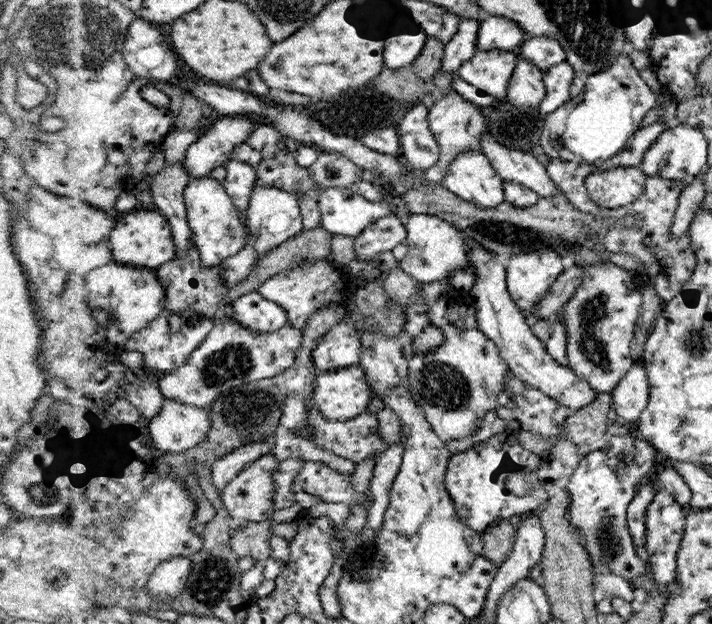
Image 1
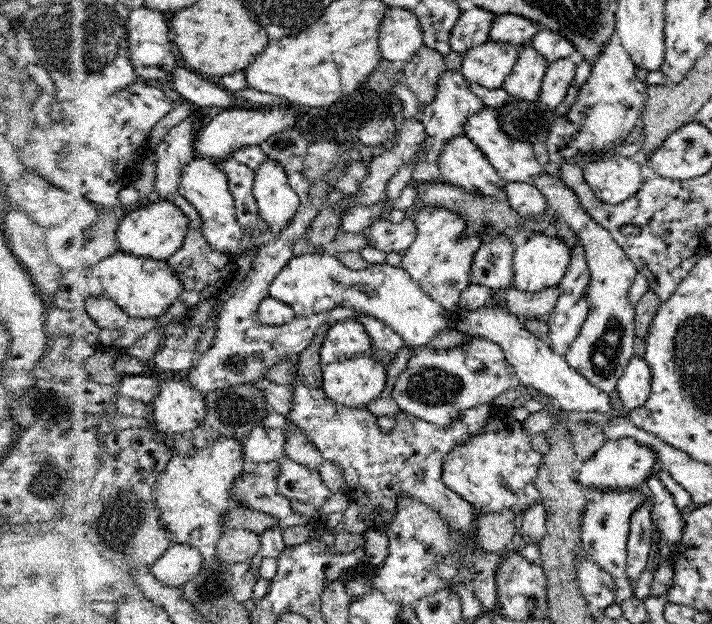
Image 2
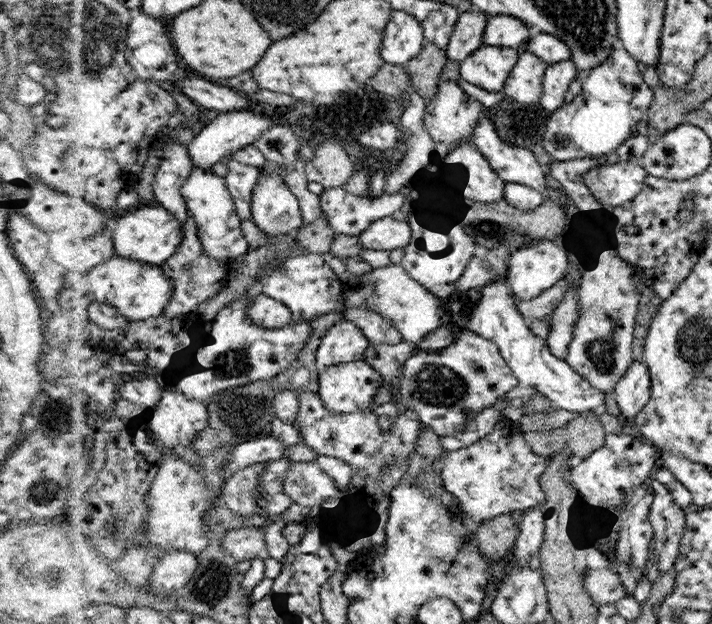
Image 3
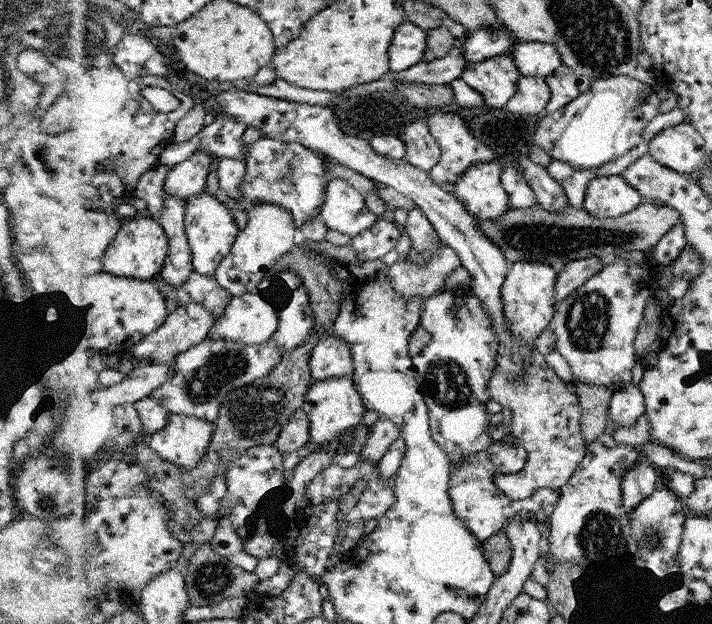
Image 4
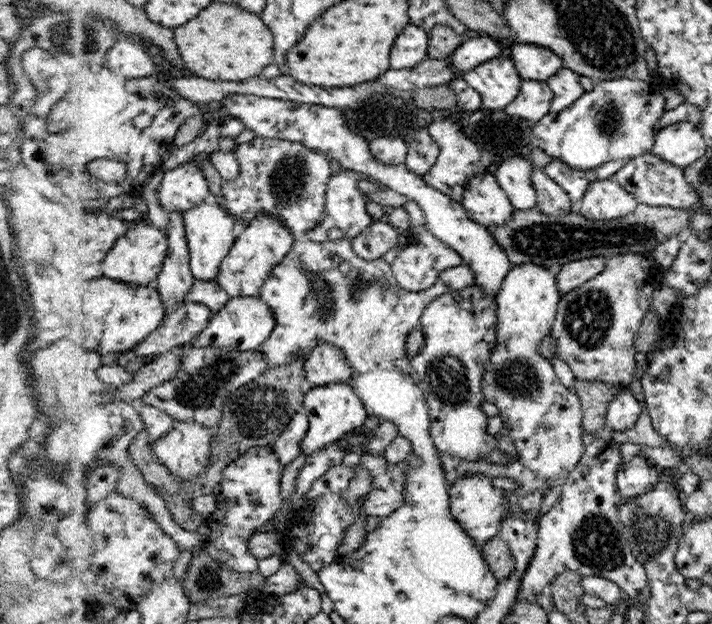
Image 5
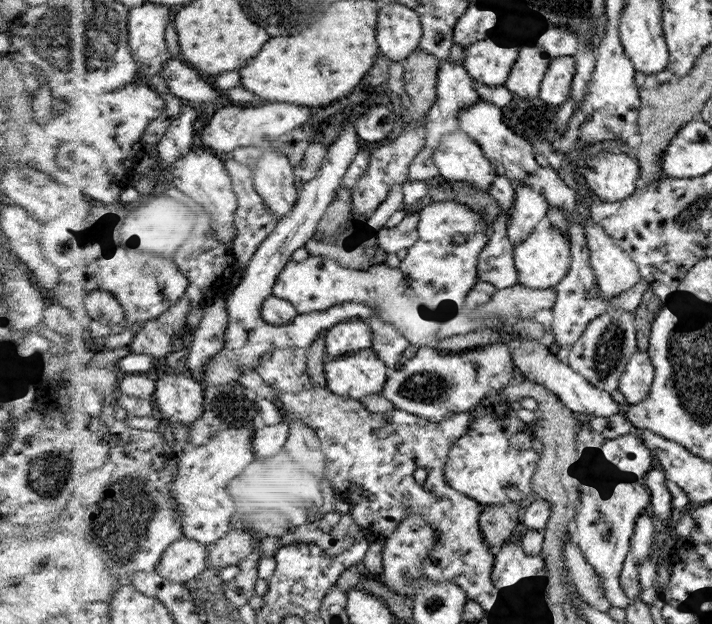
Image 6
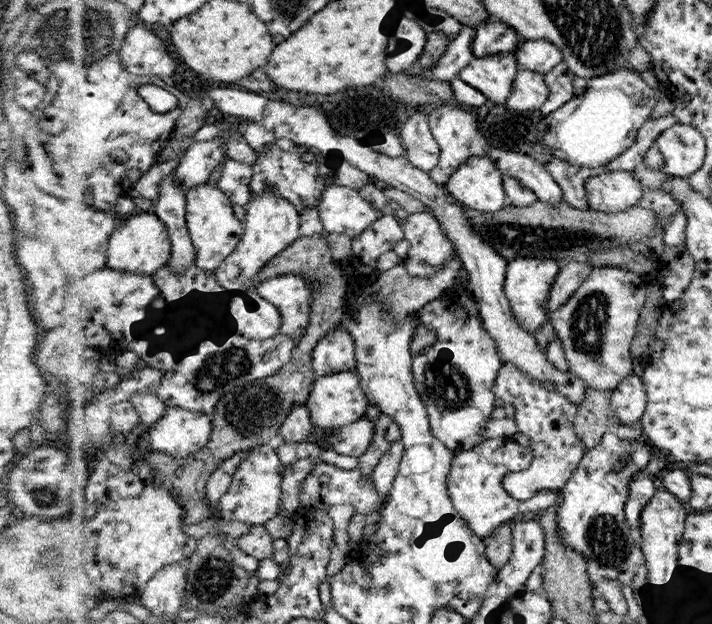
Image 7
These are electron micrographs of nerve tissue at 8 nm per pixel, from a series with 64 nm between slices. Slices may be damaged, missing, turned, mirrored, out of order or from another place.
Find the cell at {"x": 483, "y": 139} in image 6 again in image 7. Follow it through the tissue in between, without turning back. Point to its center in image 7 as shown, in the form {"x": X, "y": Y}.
{"x": 530, "y": 172}

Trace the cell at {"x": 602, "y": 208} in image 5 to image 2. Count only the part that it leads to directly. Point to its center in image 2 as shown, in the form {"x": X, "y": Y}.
{"x": 614, "y": 180}

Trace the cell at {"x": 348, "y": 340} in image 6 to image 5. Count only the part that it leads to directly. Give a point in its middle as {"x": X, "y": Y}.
{"x": 328, "y": 365}

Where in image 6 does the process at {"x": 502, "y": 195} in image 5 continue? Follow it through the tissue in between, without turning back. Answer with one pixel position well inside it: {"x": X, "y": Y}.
{"x": 460, "y": 159}

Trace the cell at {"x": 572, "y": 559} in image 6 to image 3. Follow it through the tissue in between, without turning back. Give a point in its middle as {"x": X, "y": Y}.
{"x": 606, "y": 586}

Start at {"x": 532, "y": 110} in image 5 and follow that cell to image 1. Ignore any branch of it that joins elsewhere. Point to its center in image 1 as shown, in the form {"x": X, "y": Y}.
{"x": 527, "y": 89}

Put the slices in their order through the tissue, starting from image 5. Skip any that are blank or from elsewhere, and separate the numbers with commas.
5, 4, 7, 1, 3, 2, 6

